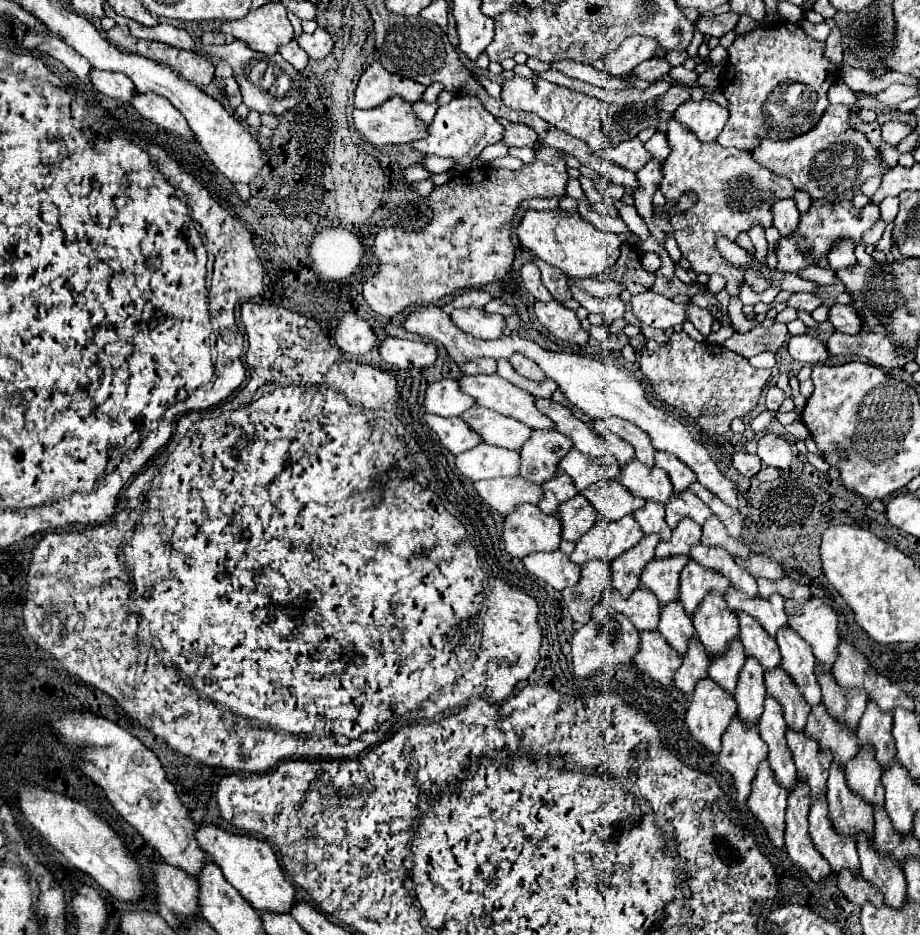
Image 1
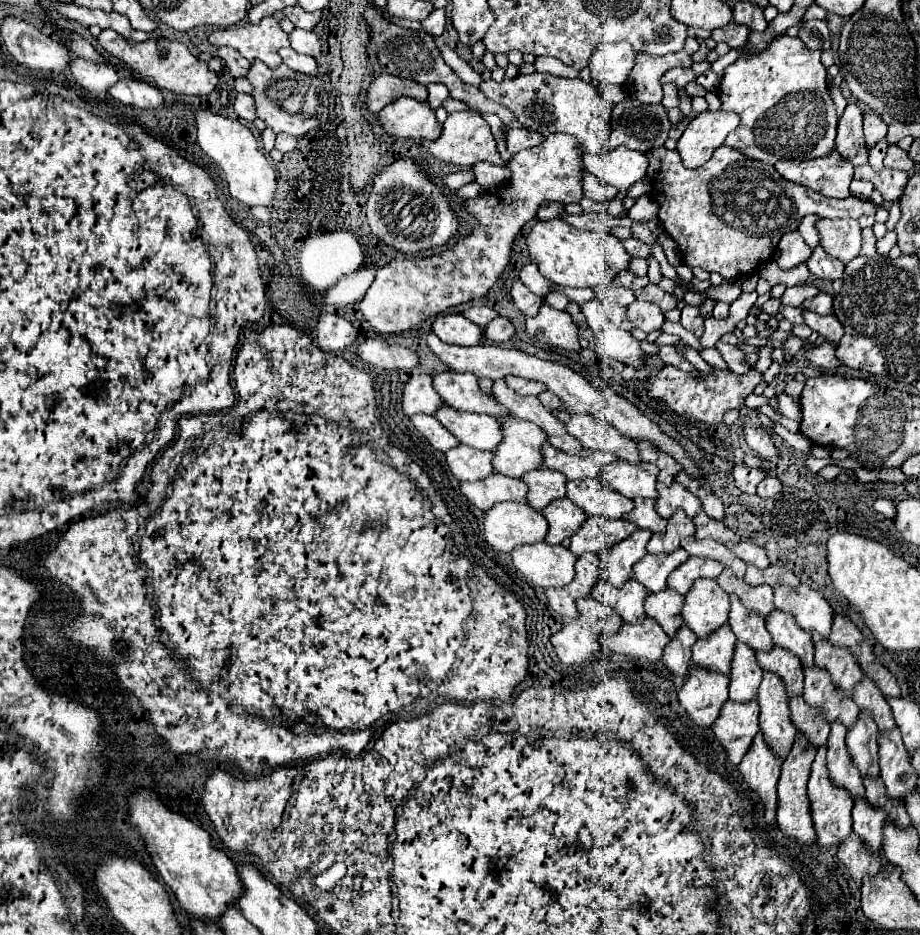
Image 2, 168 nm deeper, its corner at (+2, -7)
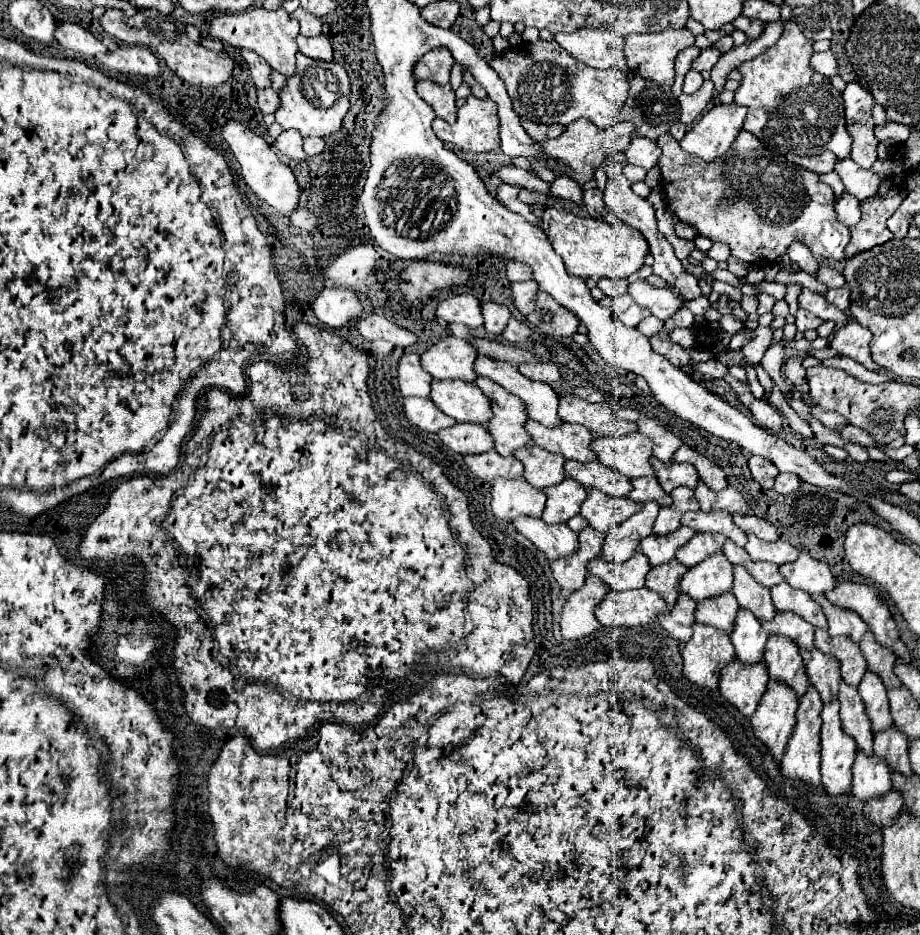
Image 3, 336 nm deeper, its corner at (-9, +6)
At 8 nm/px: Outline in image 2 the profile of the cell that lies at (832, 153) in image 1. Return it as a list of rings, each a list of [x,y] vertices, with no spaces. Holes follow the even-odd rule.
[[[832,149],[826,157],[816,157],[806,161],[782,159],[774,167],[788,181],[814,189],[816,193],[822,193],[826,197],[838,197],[838,199],[850,197],[854,165],[850,163],[850,159],[842,157],[836,149]]]

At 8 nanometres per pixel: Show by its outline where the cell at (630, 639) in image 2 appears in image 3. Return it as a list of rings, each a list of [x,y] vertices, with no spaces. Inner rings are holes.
[[[625,590],[609,592],[605,600],[595,608],[595,616],[605,626],[647,626],[657,620],[657,612],[669,612],[665,600],[649,590]]]

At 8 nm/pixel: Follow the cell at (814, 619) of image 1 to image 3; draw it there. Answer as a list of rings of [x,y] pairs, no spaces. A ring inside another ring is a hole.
[[[801,552],[797,556],[797,560],[781,564],[779,572],[783,574],[785,582],[791,588],[807,590],[809,594],[825,594],[827,590],[831,590],[837,584],[829,566],[825,562],[811,558],[805,552]]]

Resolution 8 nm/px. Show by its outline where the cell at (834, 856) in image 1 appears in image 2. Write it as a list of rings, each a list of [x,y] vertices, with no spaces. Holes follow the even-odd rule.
[[[826,747],[816,751],[816,759],[814,759],[810,781],[808,781],[808,797],[810,797],[810,815],[814,821],[816,835],[818,835],[818,845],[832,847],[832,845],[844,843],[852,835],[850,813],[854,807],[854,799],[846,797],[846,793],[842,793],[842,789],[834,789],[834,785],[830,785],[830,779],[826,773]]]

